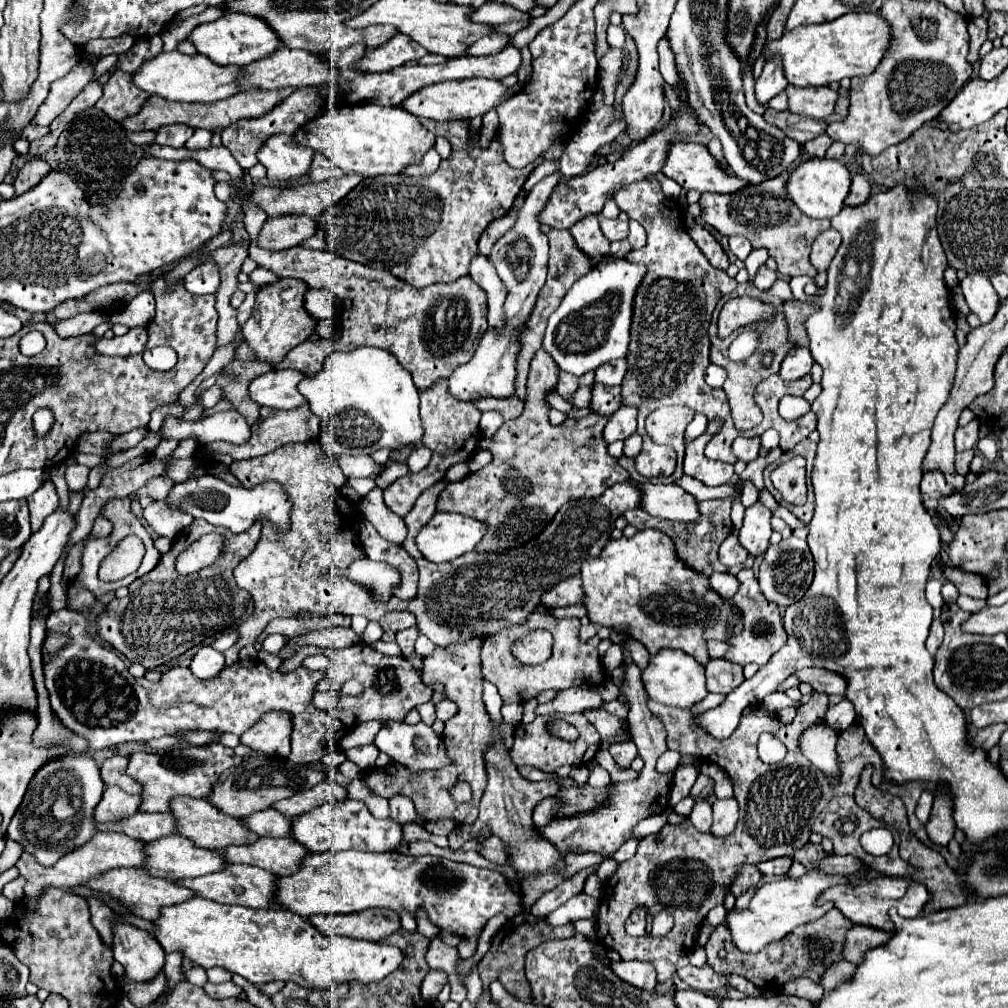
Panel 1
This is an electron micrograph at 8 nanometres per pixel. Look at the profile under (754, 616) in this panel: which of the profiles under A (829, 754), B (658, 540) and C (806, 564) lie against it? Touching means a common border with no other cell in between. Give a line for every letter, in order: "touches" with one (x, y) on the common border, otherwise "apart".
A: apart
B: touches (730, 608)
C: touches (766, 597)

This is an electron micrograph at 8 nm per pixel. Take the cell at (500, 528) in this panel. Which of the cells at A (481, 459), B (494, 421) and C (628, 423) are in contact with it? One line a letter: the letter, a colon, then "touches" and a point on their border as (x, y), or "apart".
A: touches (485, 465)
B: touches (494, 432)
C: touches (601, 431)

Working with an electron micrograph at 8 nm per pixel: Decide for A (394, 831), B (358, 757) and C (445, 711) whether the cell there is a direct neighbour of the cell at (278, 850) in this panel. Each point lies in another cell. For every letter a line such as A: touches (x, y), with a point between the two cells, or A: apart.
A: touches (299, 843)
B: apart
C: apart

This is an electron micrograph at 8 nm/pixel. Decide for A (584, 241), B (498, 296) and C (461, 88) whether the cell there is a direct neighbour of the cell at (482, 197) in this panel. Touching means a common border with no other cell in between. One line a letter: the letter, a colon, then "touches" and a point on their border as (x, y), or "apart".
A: apart
B: touches (470, 262)
C: touches (443, 121)

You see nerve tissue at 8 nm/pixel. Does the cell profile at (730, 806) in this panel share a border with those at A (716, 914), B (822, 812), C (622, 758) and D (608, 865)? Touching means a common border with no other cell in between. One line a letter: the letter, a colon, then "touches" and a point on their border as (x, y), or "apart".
A: apart
B: touches (735, 825)
C: apart
D: apart

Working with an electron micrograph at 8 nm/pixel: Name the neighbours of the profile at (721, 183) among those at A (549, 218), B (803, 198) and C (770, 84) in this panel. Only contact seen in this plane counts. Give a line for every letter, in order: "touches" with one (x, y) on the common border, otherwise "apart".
A: touches (667, 148)
B: apart
C: apart

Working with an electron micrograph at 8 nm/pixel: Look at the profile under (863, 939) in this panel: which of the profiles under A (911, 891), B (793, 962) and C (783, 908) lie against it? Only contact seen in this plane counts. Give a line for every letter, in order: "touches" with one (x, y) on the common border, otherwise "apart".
A: touches (873, 927)
B: touches (843, 942)
C: apart

